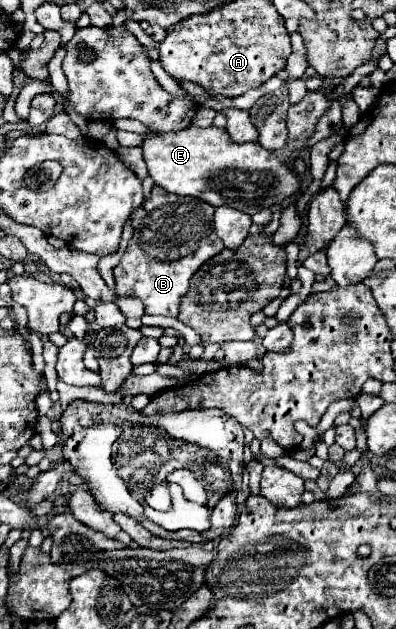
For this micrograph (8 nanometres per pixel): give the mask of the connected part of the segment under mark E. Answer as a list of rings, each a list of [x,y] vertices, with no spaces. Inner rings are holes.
[[[196,127],[174,133],[148,133],[140,145],[148,173],[156,185],[176,195],[198,197],[214,207],[228,205],[248,215],[260,209],[276,209],[286,197],[298,191],[300,177],[294,169],[280,161],[272,151],[262,149],[258,143],[234,143],[226,129]]]

